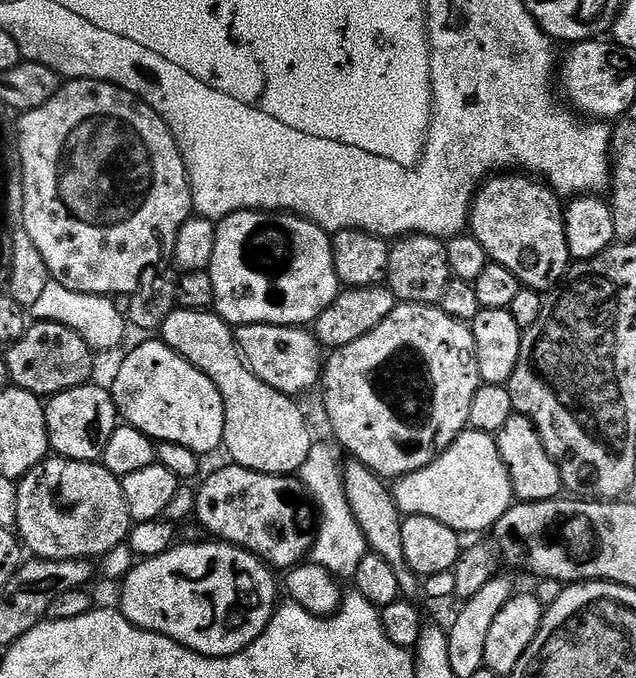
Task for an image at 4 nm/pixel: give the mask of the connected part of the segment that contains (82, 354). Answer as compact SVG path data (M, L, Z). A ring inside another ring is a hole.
M35 321L7 352L4 359L11 383L41 398L51 398L68 389L78 388L92 378L93 348L75 330L60 323Z

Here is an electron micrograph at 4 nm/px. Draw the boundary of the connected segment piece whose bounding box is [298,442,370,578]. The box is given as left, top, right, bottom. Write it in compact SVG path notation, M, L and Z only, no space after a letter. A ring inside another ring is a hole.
M313 443L310 454L298 473L299 479L303 480L304 485L308 487L308 493L316 501L318 509L316 544L311 550L310 560L311 563L324 567L337 578L343 576L352 578L359 568L359 563L369 554L370 549L350 508L344 489L344 468L336 457L337 449L329 444Z

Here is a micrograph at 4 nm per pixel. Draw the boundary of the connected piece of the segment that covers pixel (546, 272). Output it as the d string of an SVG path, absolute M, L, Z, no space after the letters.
M496 174L485 180L472 202L470 232L482 242L491 263L506 266L533 292L551 293L568 275L572 255L566 242L561 197L531 175Z

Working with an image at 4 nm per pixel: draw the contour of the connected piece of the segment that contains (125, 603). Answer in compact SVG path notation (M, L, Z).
M208 542L195 544L177 543L168 551L157 556L147 557L146 562L135 565L122 581L124 589L120 592L119 611L125 618L147 632L157 632L179 644L184 640L192 640L192 602L194 610L198 600L206 598L206 592L214 592L210 576L208 584L200 584L200 592L192 592L192 568L212 568L216 563L212 560L202 560L202 552L208 552Z

